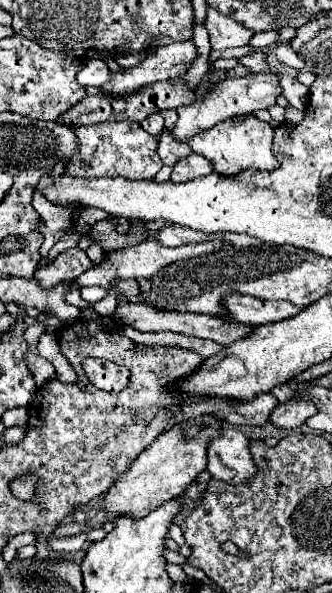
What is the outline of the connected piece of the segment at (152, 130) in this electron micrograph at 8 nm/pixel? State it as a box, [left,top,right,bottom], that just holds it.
[141,114,165,136]

